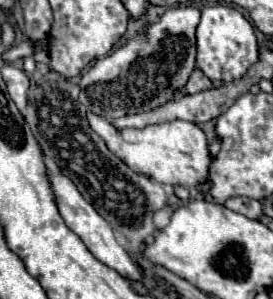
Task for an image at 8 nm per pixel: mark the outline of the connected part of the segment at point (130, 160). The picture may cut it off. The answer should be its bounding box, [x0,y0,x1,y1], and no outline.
[87,114,213,186]

